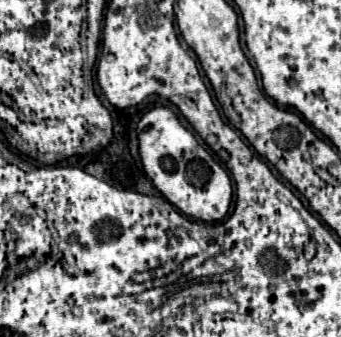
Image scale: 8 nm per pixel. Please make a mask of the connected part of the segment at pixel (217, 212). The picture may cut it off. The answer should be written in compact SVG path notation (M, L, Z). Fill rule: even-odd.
M154 107L138 123L140 157L144 171L154 187L182 213L212 223L228 215L232 203L232 181L228 173L212 159L212 155L182 127L178 117L168 107Z

